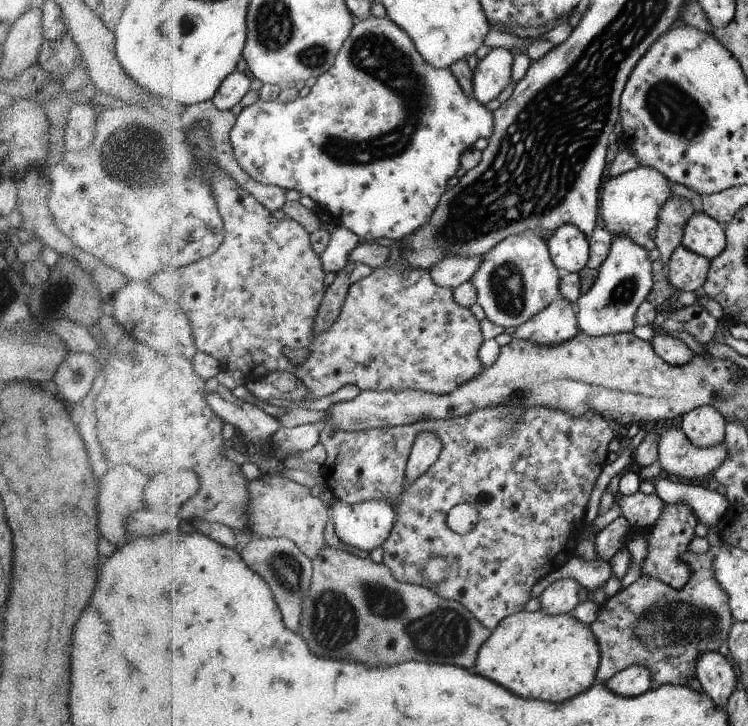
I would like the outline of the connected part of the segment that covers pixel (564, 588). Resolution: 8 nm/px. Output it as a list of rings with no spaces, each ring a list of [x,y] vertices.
[[[563,578],[549,585],[539,596],[540,611],[548,616],[568,614],[579,603],[578,592],[582,585],[574,578]]]

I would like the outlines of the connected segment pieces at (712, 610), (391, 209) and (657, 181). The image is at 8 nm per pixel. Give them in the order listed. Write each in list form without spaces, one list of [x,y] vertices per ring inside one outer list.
[[[716,549],[705,553],[694,554],[689,550],[682,553],[680,560],[686,566],[692,567],[690,580],[680,589],[664,584],[662,580],[652,576],[642,575],[638,580],[624,589],[620,589],[599,608],[598,617],[590,624],[596,640],[600,642],[600,664],[595,684],[605,684],[618,672],[626,670],[634,664],[642,664],[652,674],[652,688],[662,684],[687,684],[688,678],[696,673],[696,660],[704,652],[718,652],[718,649],[727,641],[732,627],[732,616],[728,606],[728,594],[715,580],[712,560]]]
[[[370,16],[356,24],[352,36],[344,44],[342,52],[336,58],[336,66],[320,76],[317,83],[311,88],[311,93],[305,98],[298,97],[290,104],[284,102],[266,102],[259,100],[254,106],[245,107],[232,131],[232,142],[235,144],[236,154],[244,170],[249,172],[257,181],[267,185],[276,185],[286,190],[296,189],[303,196],[310,196],[318,206],[326,210],[332,221],[342,224],[355,232],[363,240],[378,242],[382,238],[395,240],[397,243],[408,240],[416,234],[418,228],[430,222],[435,216],[436,208],[439,208],[440,200],[444,192],[448,191],[448,180],[456,174],[460,168],[460,158],[474,146],[478,138],[490,138],[492,136],[492,112],[486,110],[482,104],[471,96],[464,94],[456,80],[455,73],[449,68],[434,68],[423,59],[423,55],[416,48],[416,42],[392,18],[378,18]]]
[[[638,166],[635,169],[609,178],[604,183],[600,196],[600,220],[602,227],[614,236],[626,236],[642,248],[653,249],[655,242],[652,232],[658,224],[658,214],[666,206],[668,198],[674,196],[670,180],[650,166]]]

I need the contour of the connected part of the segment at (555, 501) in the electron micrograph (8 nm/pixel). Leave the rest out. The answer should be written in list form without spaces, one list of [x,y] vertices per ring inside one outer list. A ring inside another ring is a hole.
[[[498,404],[498,406],[492,406],[492,408],[482,408],[482,410],[476,410],[476,412],[468,414],[468,416],[462,416],[462,418],[450,418],[450,420],[428,419],[408,425],[372,428],[364,431],[338,431],[338,428],[330,426],[322,431],[322,442],[327,445],[329,452],[323,476],[336,500],[343,500],[348,504],[354,504],[375,499],[384,500],[386,498],[386,500],[394,502],[396,512],[398,512],[398,522],[396,522],[396,528],[394,528],[394,532],[392,532],[389,541],[383,548],[384,562],[392,569],[396,578],[404,583],[414,583],[415,585],[429,588],[432,592],[436,593],[436,596],[441,596],[446,600],[459,602],[470,610],[486,628],[493,631],[499,627],[499,624],[507,616],[524,610],[525,604],[531,598],[531,590],[536,582],[548,576],[551,572],[559,570],[576,556],[576,546],[578,546],[578,538],[580,538],[580,532],[582,532],[586,504],[588,504],[590,494],[594,490],[594,484],[596,484],[596,480],[600,476],[600,464],[602,464],[602,468],[606,464],[606,454],[609,454],[609,452],[606,452],[606,448],[608,448],[608,444],[610,444],[612,438],[614,438],[614,432],[612,432],[612,428],[602,418],[597,418],[592,422],[591,418],[585,416],[572,418],[566,412],[550,410],[550,408],[544,408],[544,406],[536,406],[536,408],[530,408],[530,410],[524,410],[522,407],[516,408],[516,406],[508,406],[508,404]],[[422,430],[432,430],[442,440],[442,452],[440,452],[440,458],[424,474],[421,474],[416,482],[411,483],[408,468],[410,468],[410,459],[413,453],[416,434],[422,432]],[[464,502],[470,502],[470,504],[476,506],[479,512],[479,520],[471,531],[460,535],[450,530],[446,521],[450,510],[457,504],[464,504]],[[430,558],[442,558],[448,564],[448,574],[446,574],[446,578],[440,584],[438,582],[430,584],[430,582],[426,582],[422,578],[420,568]]]

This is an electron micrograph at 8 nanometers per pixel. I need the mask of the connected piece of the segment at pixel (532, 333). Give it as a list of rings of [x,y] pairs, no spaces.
[[[560,293],[550,307],[544,308],[527,323],[517,326],[513,340],[530,340],[540,346],[556,346],[570,340],[579,332],[578,311]]]

